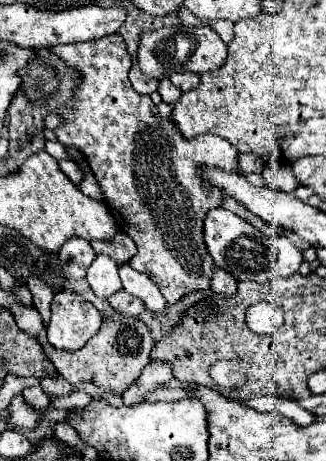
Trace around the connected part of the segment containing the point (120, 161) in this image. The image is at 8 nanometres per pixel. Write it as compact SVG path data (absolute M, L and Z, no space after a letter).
M119 34L103 36L81 44L53 46L53 52L83 74L83 80L75 92L75 100L59 112L65 118L65 124L59 126L55 134L61 144L75 146L85 154L91 172L95 174L105 194L107 208L111 210L119 228L127 232L135 242L137 254L129 262L131 268L147 274L159 286L165 300L171 304L179 302L191 292L207 290L211 282L213 260L209 258L209 252L203 242L203 220L211 208L221 206L223 192L219 188L211 188L207 182L201 180L201 166L207 164L223 168L227 172L239 172L237 150L227 140L214 134L198 136L191 142L181 136L181 132L171 120L161 118L151 98L133 90L127 76L133 62Z

